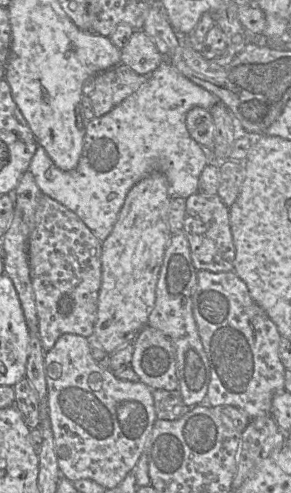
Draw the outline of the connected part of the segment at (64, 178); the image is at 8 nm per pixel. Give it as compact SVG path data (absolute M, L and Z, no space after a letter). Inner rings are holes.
M167 59L147 75L146 81L132 95L101 117L87 121L82 154L76 168L70 171L59 169L43 147L37 147L29 164L29 172L44 195L61 203L91 230L103 242L111 233L127 193L141 179L153 172L164 174L171 196L188 198L197 193L201 172L210 162L212 148L199 145L189 134L186 127L186 115L194 107L210 110L219 102L218 98L203 87L193 83L182 75Z

